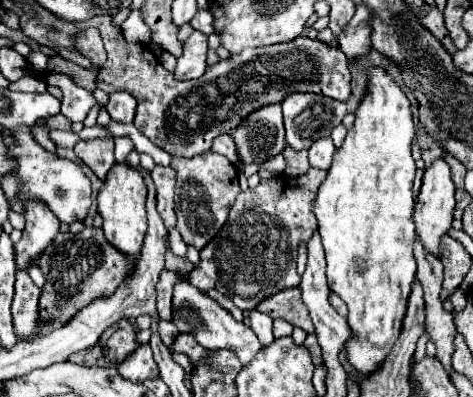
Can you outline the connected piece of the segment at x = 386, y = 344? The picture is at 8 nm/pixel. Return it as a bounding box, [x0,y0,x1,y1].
[313,68,415,378]

